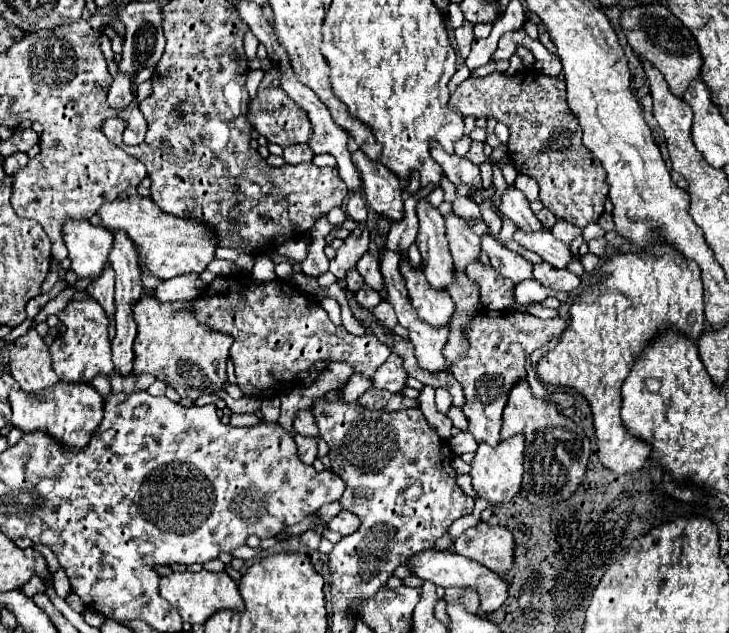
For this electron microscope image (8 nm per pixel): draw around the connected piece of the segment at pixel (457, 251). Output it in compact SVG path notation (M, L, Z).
M446 216L446 232L450 240L450 252L454 258L456 270L464 272L468 264L478 262L480 258L480 238L466 226L458 216Z

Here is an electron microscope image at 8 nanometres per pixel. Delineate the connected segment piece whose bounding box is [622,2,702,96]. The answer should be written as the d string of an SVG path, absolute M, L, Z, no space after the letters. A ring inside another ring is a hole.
M656 2L656 4L638 4L632 8L626 8L622 12L622 26L626 30L628 44L632 46L638 60L642 64L648 62L656 66L664 74L670 90L676 96L682 96L690 80L700 76L702 58L698 52L698 44L694 36L684 28L684 24L664 4Z

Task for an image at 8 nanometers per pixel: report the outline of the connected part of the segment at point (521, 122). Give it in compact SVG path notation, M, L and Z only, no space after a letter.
M524 70L514 76L500 72L470 76L450 96L448 106L462 116L492 116L510 128L508 156L518 174L538 182L540 200L554 216L578 228L598 222L608 200L606 174L582 144L582 128L566 104L564 80L546 76L540 70Z

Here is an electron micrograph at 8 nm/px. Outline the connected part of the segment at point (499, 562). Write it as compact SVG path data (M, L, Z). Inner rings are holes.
M480 522L458 536L454 552L490 568L496 574L504 574L514 562L514 540L504 526L488 526L486 522Z

